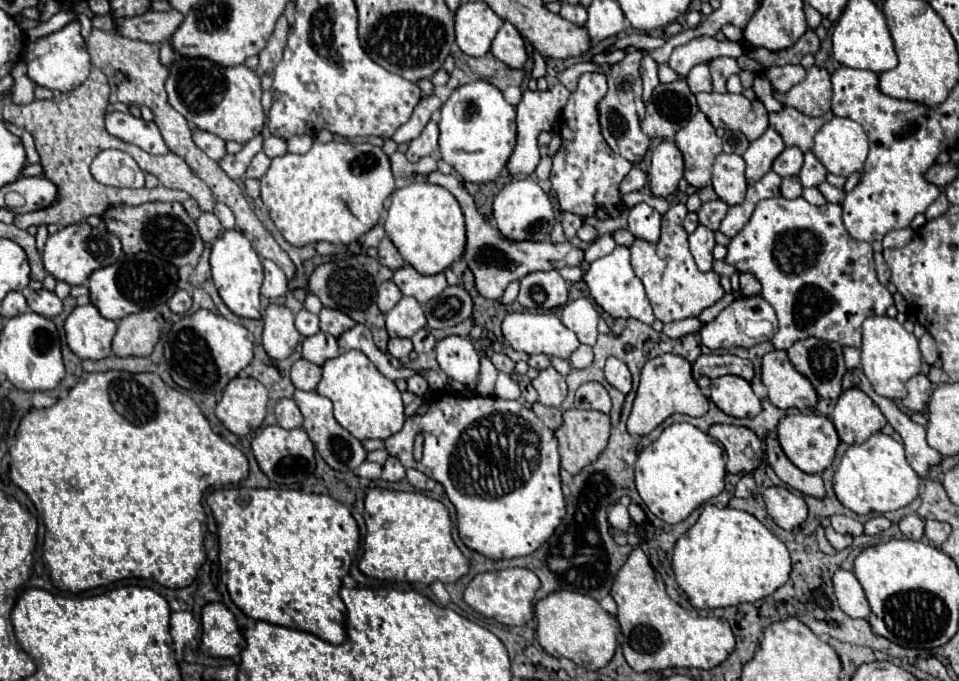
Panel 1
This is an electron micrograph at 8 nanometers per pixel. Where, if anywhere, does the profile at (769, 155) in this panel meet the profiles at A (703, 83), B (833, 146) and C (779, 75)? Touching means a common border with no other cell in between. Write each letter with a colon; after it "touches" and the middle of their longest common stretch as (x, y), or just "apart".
A: apart
B: apart
C: apart

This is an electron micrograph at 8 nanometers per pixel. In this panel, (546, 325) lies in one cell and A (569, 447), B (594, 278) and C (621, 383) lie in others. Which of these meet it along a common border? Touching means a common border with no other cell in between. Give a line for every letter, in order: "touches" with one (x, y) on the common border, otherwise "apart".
A: apart
B: apart
C: apart

